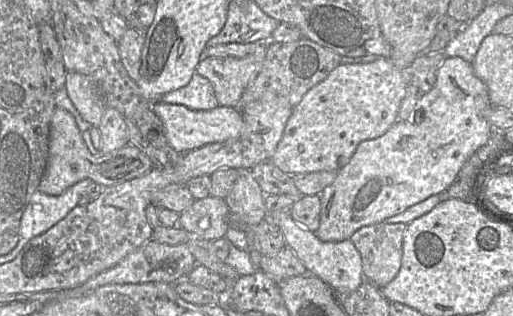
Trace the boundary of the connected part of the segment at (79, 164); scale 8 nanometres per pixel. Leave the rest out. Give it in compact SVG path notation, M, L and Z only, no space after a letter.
M55 107L49 128L48 160L38 190L46 195L58 196L83 179L90 179L102 187L109 187L143 176L153 167L150 158L131 144L108 154L92 155L73 115L64 108Z

